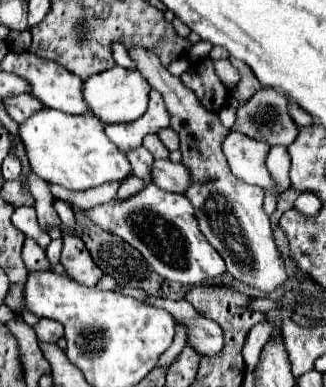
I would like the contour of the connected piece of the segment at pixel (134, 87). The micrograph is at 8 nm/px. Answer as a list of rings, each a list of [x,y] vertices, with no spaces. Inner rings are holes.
[[[114,66],[110,70],[90,76],[84,82],[84,100],[86,100],[88,108],[92,110],[92,114],[96,118],[100,118],[104,124],[120,124],[120,122],[138,120],[146,112],[150,90],[152,88],[148,86],[148,82],[142,78],[142,74],[138,70]]]

